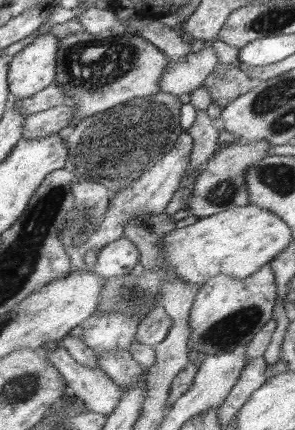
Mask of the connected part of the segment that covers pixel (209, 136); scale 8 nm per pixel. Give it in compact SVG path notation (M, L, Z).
M197 109L195 120L187 132L193 136L194 147L186 176L190 175L199 165L206 165L210 156L218 150L221 144L219 137L222 129L206 110Z

